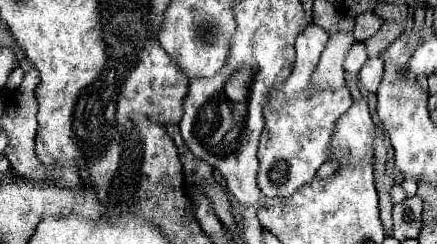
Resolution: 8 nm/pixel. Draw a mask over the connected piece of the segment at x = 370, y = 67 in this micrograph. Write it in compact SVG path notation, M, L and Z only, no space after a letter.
M370 58L358 74L358 80L360 80L362 88L366 88L368 92L376 92L380 82L382 82L382 72L384 72L382 58Z

